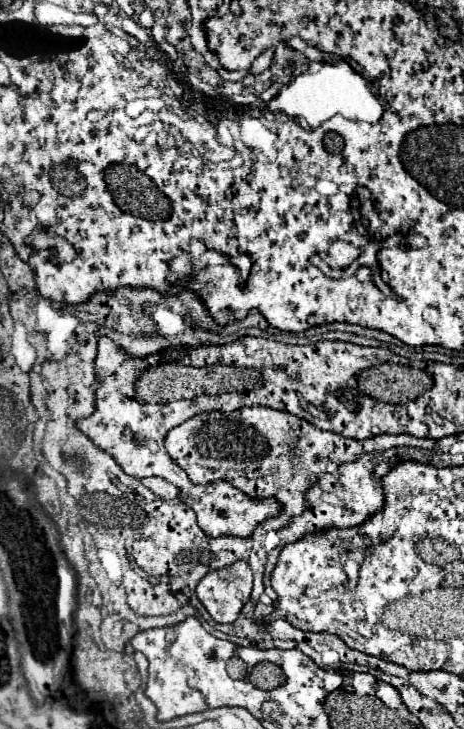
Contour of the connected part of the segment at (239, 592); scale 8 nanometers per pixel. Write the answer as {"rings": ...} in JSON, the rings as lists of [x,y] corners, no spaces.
{"rings":[[[247,561],[210,571],[200,581],[196,595],[215,623],[233,623],[241,607],[249,601],[253,573]]]}

